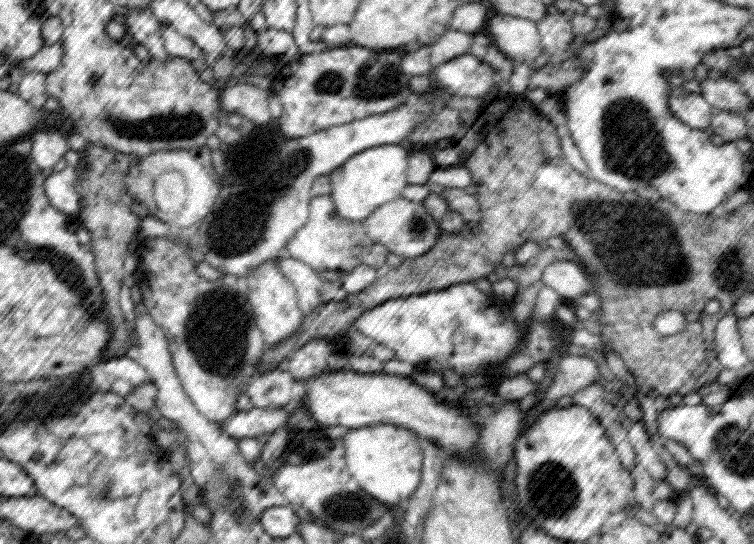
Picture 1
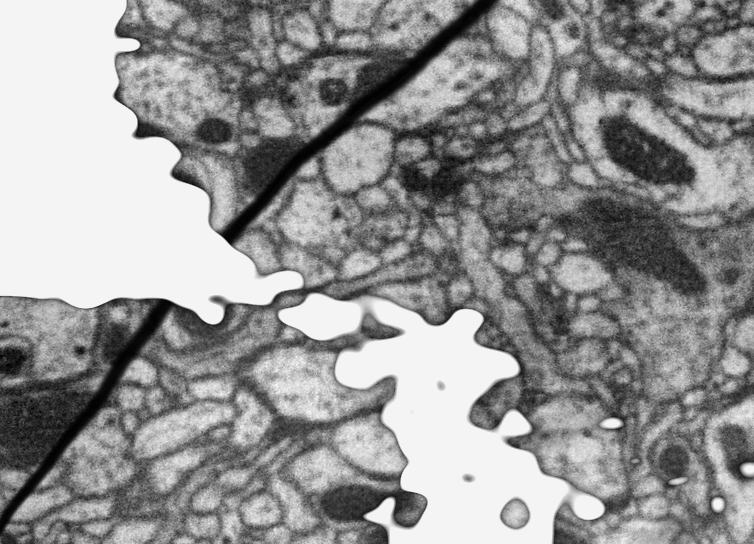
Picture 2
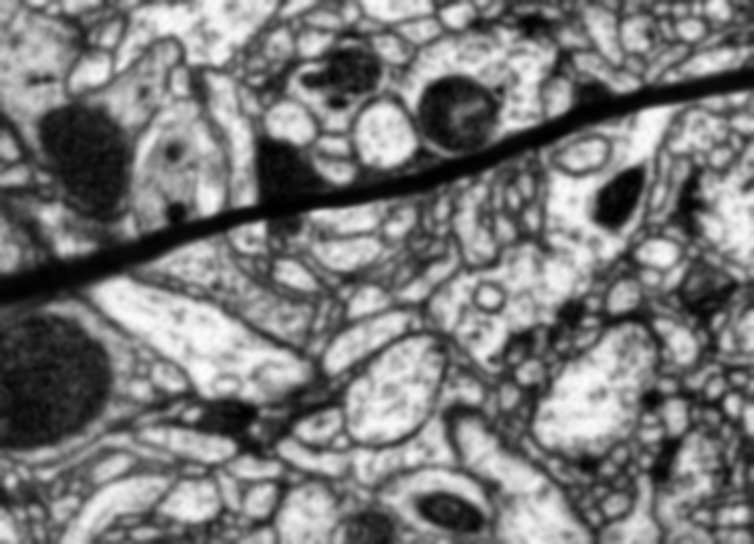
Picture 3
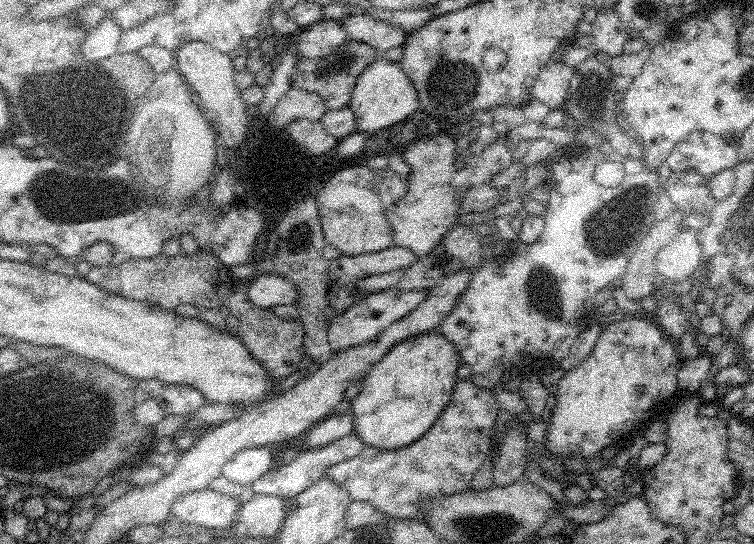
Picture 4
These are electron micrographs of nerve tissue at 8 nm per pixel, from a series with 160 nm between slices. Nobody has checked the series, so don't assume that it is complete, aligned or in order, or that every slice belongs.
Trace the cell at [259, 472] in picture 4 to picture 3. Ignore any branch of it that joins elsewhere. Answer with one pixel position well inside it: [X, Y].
[191, 444]

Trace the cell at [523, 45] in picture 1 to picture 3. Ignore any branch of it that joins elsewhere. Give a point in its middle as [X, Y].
[559, 94]

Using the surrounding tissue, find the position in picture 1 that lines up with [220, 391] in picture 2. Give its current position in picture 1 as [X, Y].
[232, 403]

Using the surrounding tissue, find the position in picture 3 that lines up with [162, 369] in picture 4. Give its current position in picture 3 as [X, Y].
[153, 337]

